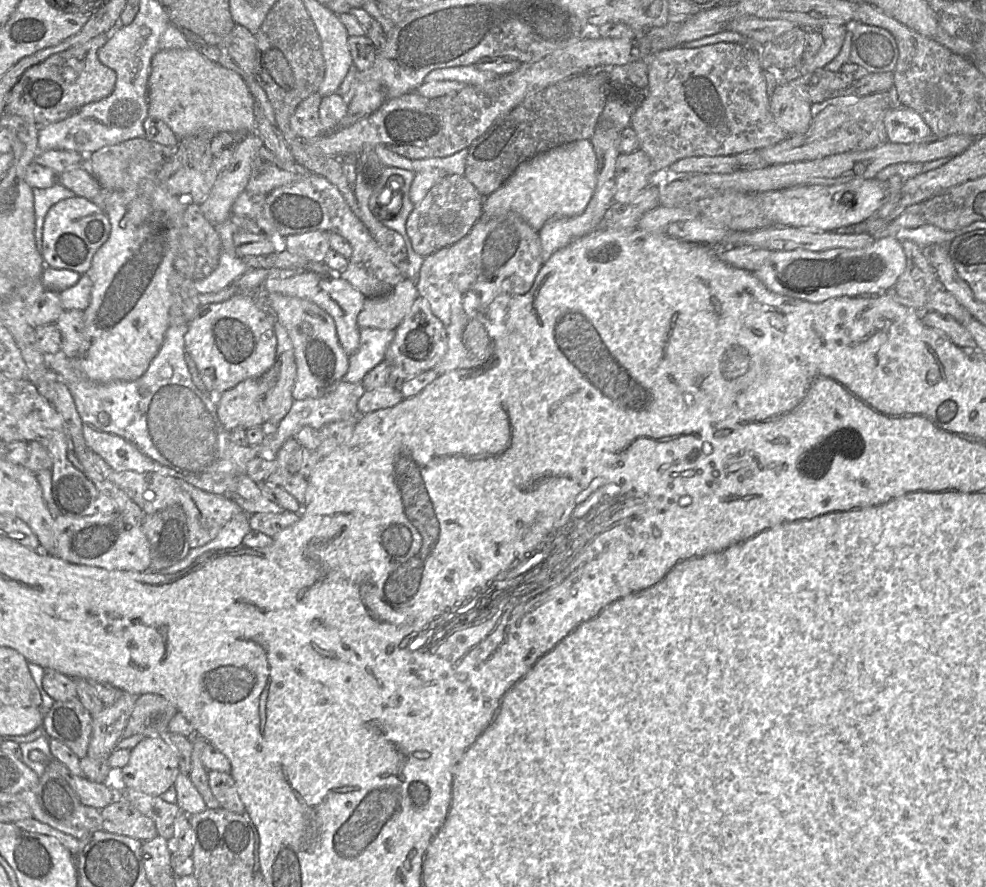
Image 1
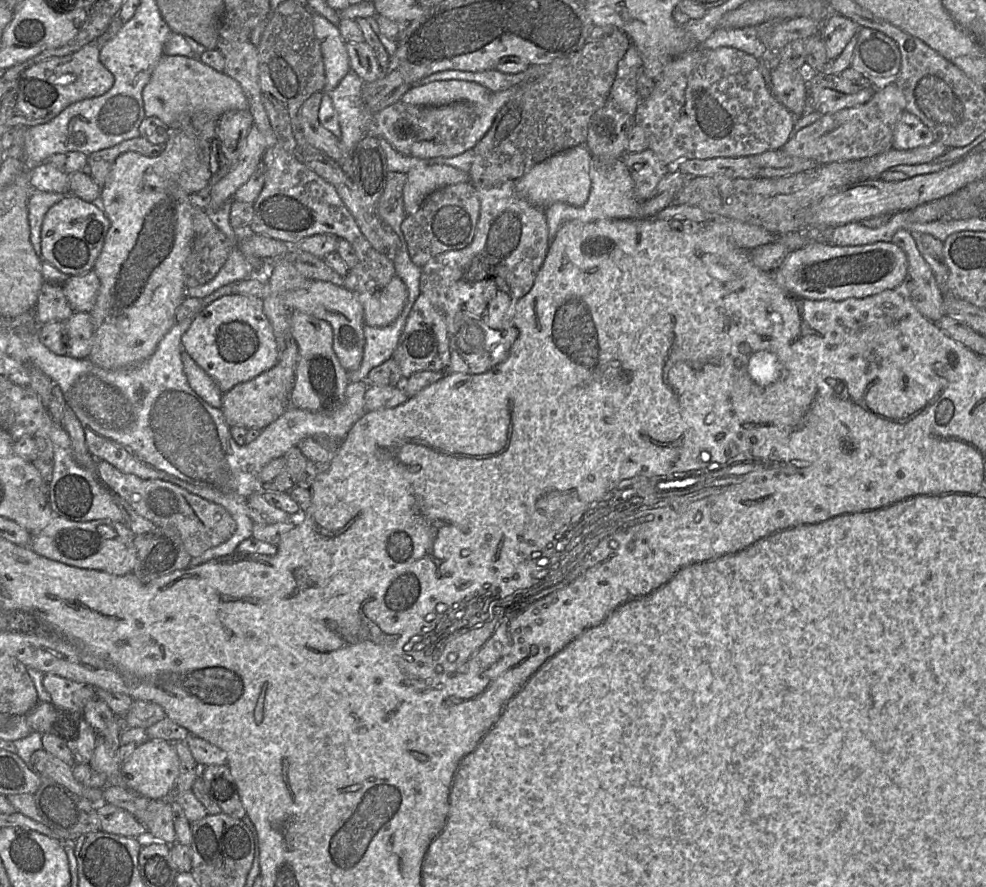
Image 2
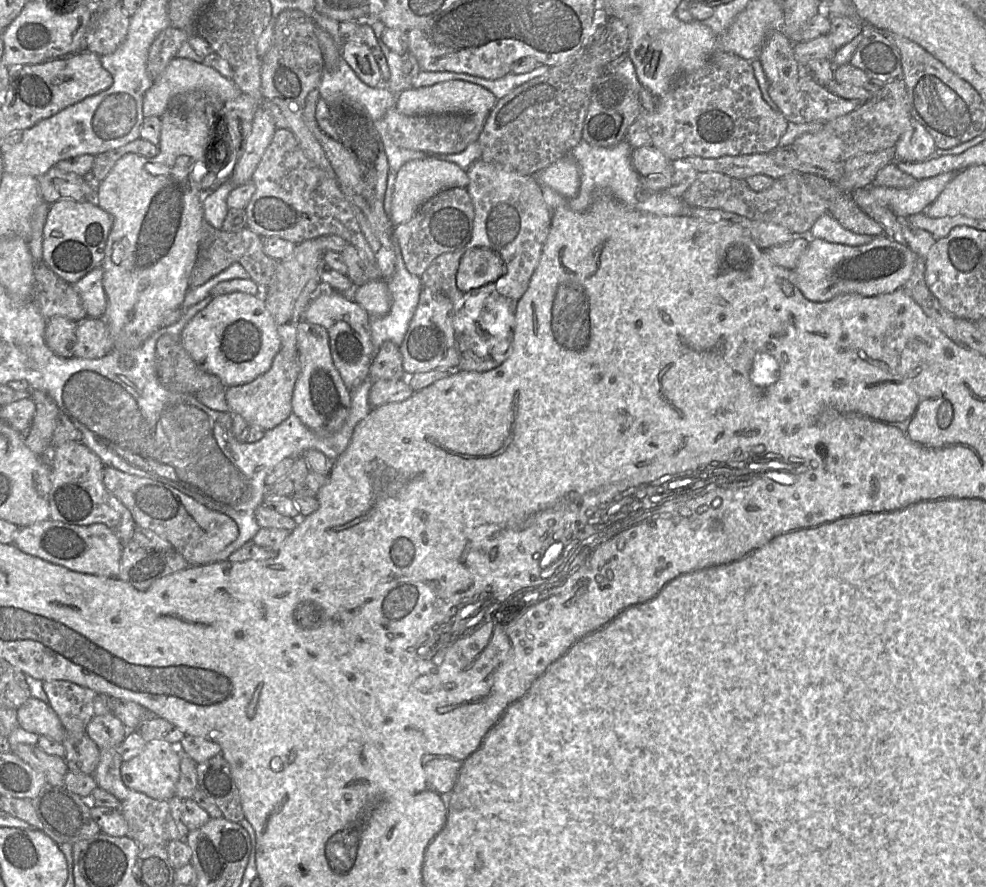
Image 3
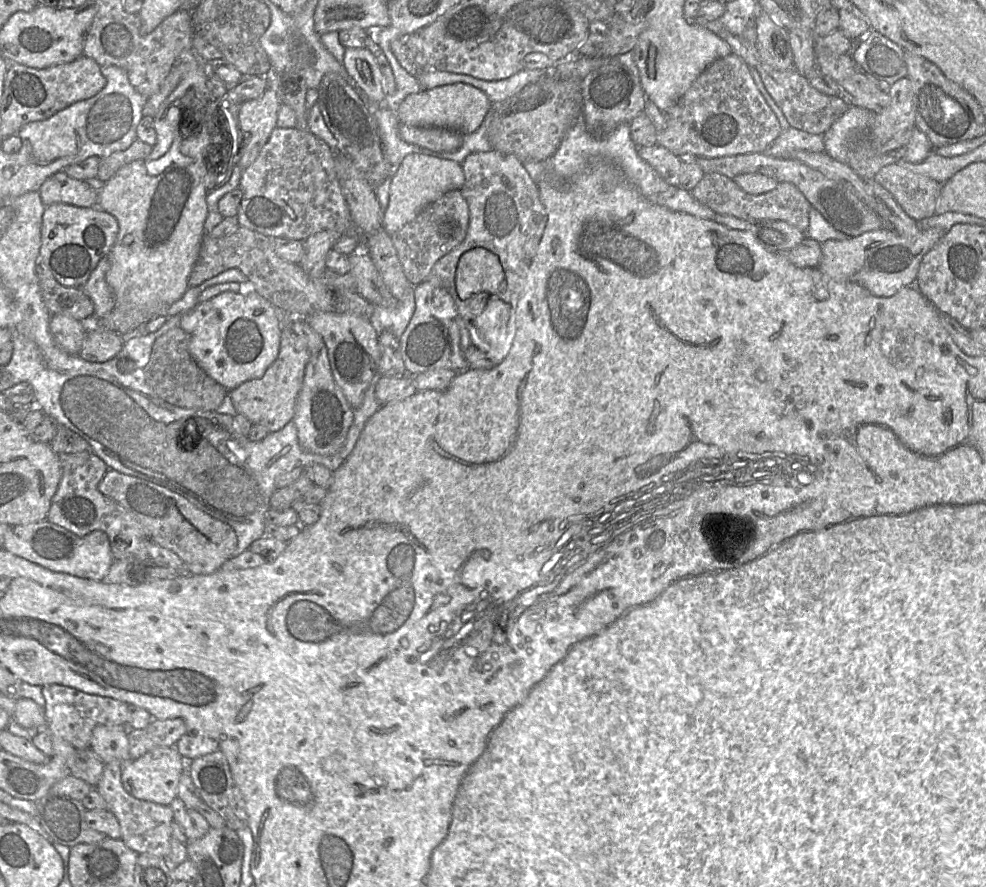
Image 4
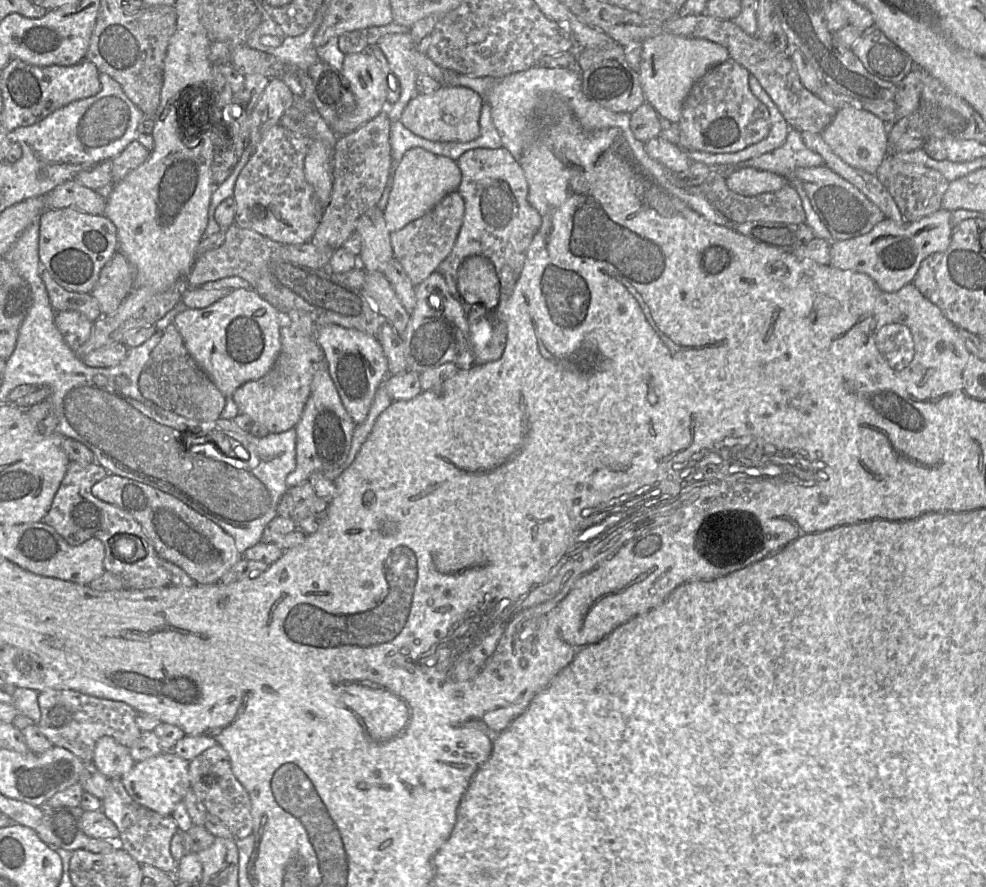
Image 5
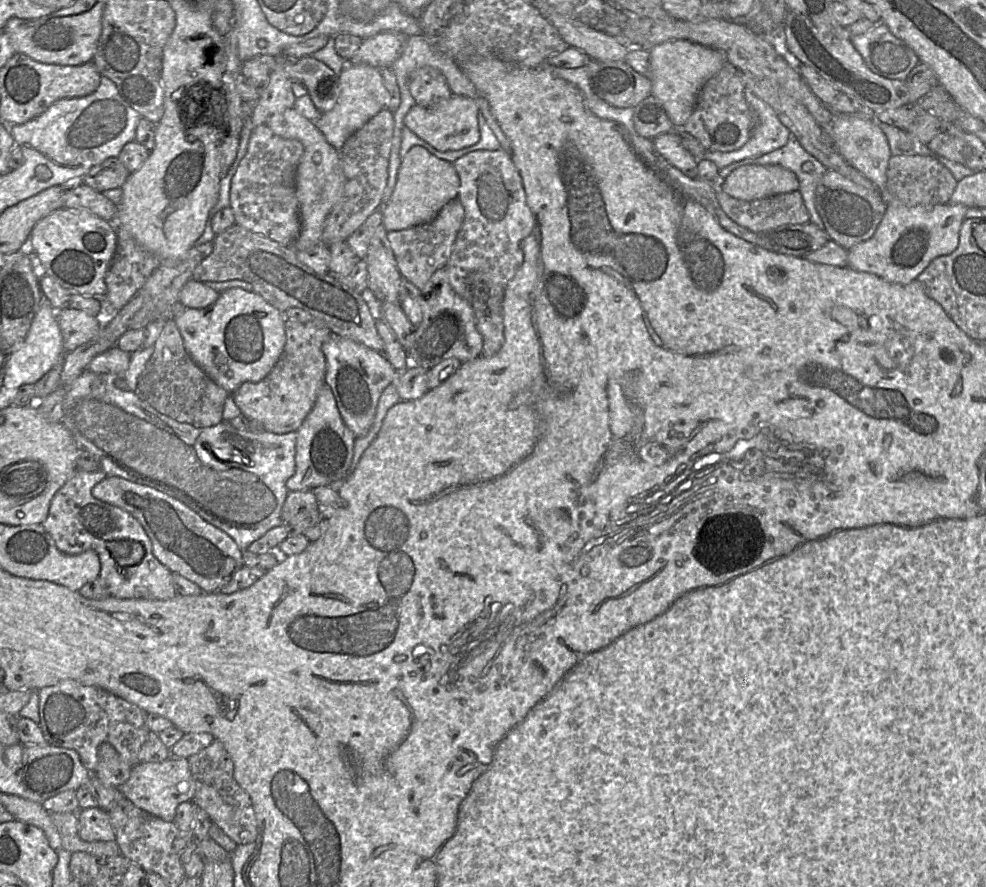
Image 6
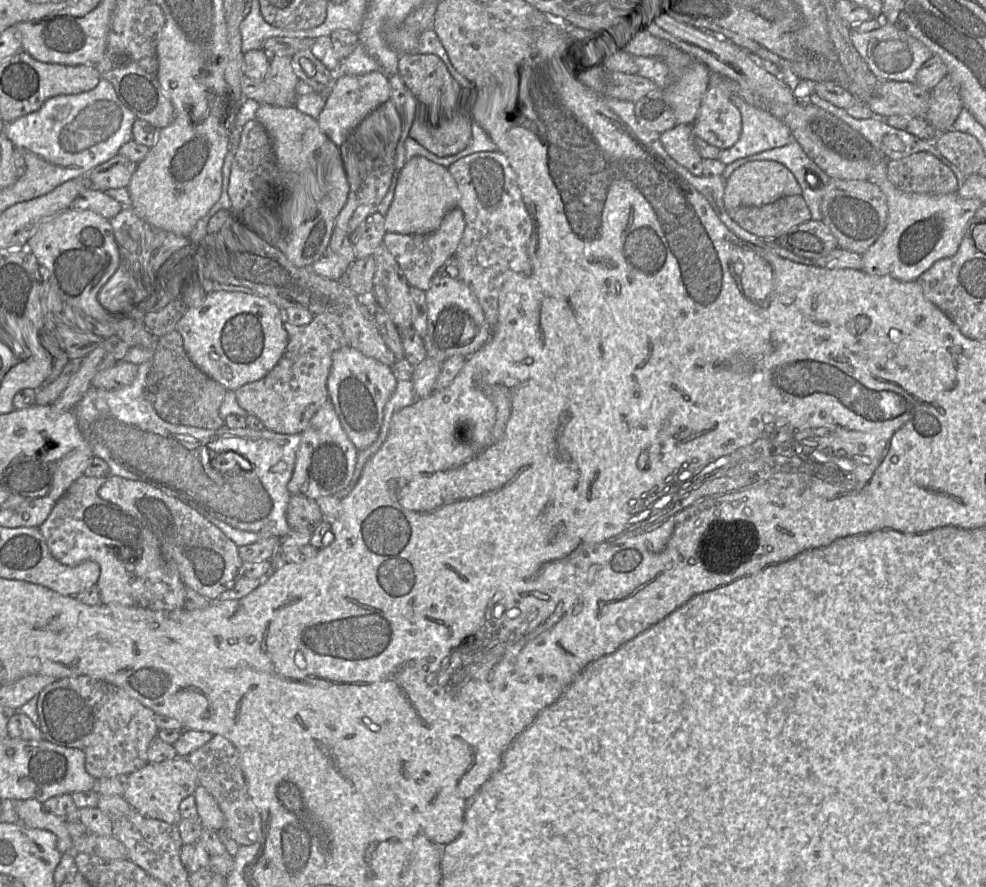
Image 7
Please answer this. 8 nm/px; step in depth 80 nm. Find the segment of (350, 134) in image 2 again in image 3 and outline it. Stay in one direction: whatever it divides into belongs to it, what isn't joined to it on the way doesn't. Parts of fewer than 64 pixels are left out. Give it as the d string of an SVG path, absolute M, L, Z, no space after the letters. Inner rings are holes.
M342 56L336 69L324 69L317 90L320 92L321 96L316 106L315 115L317 123L325 134L335 140L338 140L338 135L331 125L329 106L352 107L375 122L382 119L388 110L395 108L396 98L398 96L390 93L385 85L381 84L378 87L371 88L363 83Z

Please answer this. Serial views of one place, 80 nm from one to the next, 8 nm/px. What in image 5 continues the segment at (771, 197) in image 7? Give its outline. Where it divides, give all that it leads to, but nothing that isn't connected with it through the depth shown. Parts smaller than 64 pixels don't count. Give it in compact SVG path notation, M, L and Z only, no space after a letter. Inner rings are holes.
M747 166L738 168L725 179L728 188L742 196L757 196L774 192L789 183L784 176Z

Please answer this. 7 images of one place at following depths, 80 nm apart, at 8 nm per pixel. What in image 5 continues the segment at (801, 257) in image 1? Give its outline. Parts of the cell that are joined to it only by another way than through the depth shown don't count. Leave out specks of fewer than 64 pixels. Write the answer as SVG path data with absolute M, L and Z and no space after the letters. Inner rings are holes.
M939 209L915 222L897 224L884 218L867 234L842 241L832 241L830 257L833 267L869 275L883 292L896 292L912 283L922 261L931 254L945 251L951 241L951 212Z

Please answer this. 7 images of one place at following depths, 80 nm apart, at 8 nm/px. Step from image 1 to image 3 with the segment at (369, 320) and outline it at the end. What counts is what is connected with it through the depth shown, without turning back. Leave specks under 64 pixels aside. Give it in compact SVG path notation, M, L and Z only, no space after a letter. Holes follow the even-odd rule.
M379 279L355 287L352 298L364 308L370 316L384 316L391 308L392 298L388 290L388 281Z

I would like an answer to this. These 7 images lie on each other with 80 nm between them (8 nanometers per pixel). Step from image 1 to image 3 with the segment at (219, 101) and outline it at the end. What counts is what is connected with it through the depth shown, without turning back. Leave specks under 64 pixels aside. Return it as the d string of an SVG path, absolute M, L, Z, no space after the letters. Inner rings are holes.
M175 57L169 62L162 74L145 92L143 98L144 117L155 116L160 118L166 111L171 98L181 93L193 91L211 93L219 98L223 103L237 98L242 93L240 88L232 79L222 76L212 67L190 59Z

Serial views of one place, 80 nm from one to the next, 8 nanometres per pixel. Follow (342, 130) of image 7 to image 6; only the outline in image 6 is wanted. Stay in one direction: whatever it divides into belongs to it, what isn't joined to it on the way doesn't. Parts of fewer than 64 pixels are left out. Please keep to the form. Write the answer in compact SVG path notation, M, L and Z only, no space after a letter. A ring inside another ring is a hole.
M349 64L339 75L340 94L335 106L321 113L315 122L327 142L336 150L381 110L388 108L389 93L384 85L381 69L366 64Z

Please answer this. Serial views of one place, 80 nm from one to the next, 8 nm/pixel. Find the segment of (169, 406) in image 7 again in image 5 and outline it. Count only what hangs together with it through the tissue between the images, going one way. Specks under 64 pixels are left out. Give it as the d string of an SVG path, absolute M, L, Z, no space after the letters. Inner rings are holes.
M171 322L144 365L138 388L142 396L156 406L197 421L220 418L225 406L224 396L188 353L177 327Z

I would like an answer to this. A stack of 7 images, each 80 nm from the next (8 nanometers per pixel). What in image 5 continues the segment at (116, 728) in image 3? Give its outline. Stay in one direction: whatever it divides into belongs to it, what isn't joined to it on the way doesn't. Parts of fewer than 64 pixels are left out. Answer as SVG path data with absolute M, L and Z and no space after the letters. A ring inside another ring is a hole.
M111 736L100 737L95 745L93 762L108 779L128 773L136 763L130 748L118 743Z

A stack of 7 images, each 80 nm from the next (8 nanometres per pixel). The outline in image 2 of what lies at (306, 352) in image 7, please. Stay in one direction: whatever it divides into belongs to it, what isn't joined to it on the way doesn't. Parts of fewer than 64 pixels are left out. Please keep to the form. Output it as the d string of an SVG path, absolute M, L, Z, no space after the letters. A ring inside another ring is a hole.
M276 364L255 378L239 383L222 396L221 411L230 427L242 426L262 430L278 419L290 405L290 392L283 382L283 368Z

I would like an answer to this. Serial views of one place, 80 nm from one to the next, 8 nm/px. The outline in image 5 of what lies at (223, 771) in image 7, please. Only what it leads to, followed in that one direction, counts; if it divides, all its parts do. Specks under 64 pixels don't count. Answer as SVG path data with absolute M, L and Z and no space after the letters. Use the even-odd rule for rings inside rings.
M216 744L189 761L191 789L204 804L207 811L218 817L235 836L245 838L253 833L251 801L248 792L232 771L227 751Z

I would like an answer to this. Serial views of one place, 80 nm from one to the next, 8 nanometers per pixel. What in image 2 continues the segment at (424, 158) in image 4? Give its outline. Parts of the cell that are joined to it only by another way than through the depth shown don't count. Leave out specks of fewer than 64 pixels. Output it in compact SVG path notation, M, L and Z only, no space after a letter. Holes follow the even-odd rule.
M445 164L414 167L406 173L403 186L403 205L407 215L414 214L424 199L447 185L469 182L469 173Z

